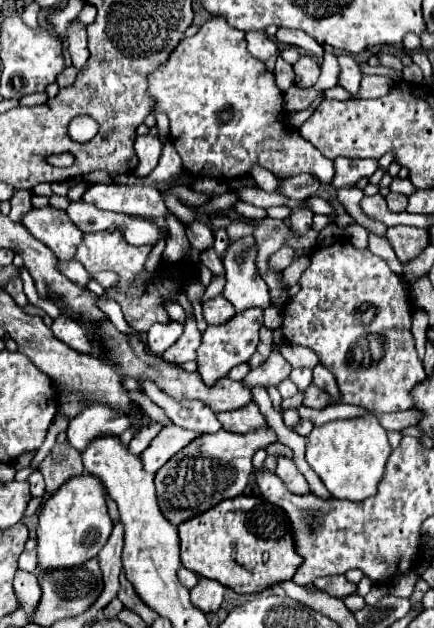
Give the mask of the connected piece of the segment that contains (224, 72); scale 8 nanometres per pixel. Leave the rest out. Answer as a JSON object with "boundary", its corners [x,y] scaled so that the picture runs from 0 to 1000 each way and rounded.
{"boundary":[[[486,25],[486,32],[477,32],[459,51],[440,61],[422,61],[412,67],[412,73],[399,80],[399,86],[389,89],[389,96],[380,102],[371,102],[353,118],[343,118],[343,150],[357,156],[357,178],[380,178],[394,191],[394,223],[422,255],[422,268],[445,277],[445,280],[459,280],[459,283],[509,283],[509,287],[532,287],[532,283],[546,283],[546,280],[565,280],[578,274],[583,261],[601,261],[606,268],[624,271],[629,277],[643,277],[647,283],[666,283],[666,280],[680,280],[680,277],[694,277],[694,274],[707,274],[707,277],[721,277],[726,283],[735,283],[744,293],[763,293],[767,280],[772,280],[772,268],[767,268],[767,255],[749,252],[726,232],[717,232],[707,223],[694,220],[694,213],[684,207],[657,207],[652,201],[652,146],[638,140],[634,134],[634,118],[620,115],[611,108],[611,102],[601,102],[601,96],[592,96],[588,89],[578,89],[578,83],[569,80],[569,67],[565,67],[565,51],[528,41],[518,35],[514,25]]]}

